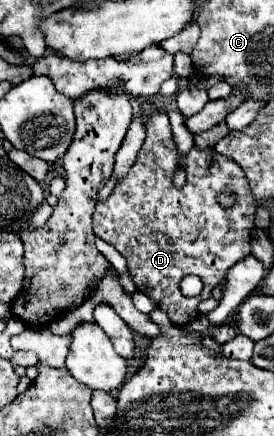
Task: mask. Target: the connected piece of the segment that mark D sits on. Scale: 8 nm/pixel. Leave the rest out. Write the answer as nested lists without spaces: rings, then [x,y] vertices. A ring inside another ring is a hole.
[[[153,111],[145,121],[145,129],[147,137],[135,165],[109,199],[97,203],[93,229],[97,237],[111,243],[127,259],[137,291],[157,301],[173,323],[187,325],[199,315],[197,307],[203,297],[185,297],[179,289],[181,279],[189,273],[199,275],[205,285],[201,295],[211,295],[211,289],[225,277],[227,269],[251,255],[255,199],[243,169],[217,151],[193,147],[181,159],[167,113]],[[177,165],[187,169],[187,185],[183,189],[173,187],[171,177]],[[223,191],[235,193],[235,205],[229,209],[217,201]]]

